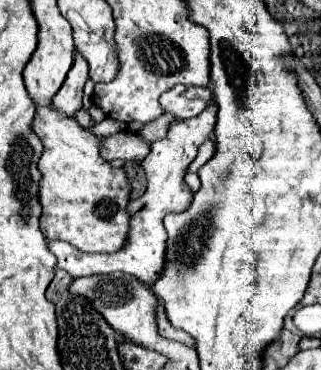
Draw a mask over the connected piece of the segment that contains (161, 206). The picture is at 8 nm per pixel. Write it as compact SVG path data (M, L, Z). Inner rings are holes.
M213 103L201 115L179 121L173 127L169 127L167 135L161 141L155 141L151 145L151 153L141 163L147 175L147 191L139 199L129 203L129 217L131 217L129 235L121 251L115 251L111 255L87 255L77 251L73 245L65 241L49 241L49 249L57 257L57 267L65 269L71 277L89 277L89 275L101 275L101 273L107 275L107 273L121 271L137 277L147 287L153 287L163 273L165 255L167 255L167 235L165 235L163 219L169 213L181 213L189 209L193 191L185 185L187 167L197 157L199 145L213 135L215 121L217 121L217 107Z

